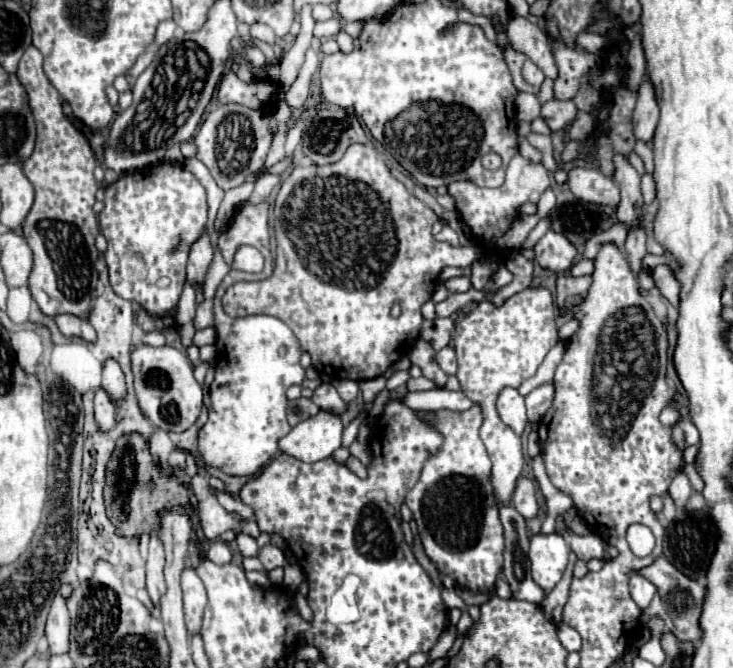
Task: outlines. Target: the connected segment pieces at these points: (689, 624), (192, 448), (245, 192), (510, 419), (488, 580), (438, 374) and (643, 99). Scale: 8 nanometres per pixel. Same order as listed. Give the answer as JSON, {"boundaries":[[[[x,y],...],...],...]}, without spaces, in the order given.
{"boundaries":[[[[665,556],[657,558],[651,566],[639,570],[637,574],[645,576],[647,580],[651,580],[657,586],[657,594],[655,600],[649,604],[649,608],[643,610],[641,622],[645,622],[651,616],[661,616],[665,620],[665,626],[671,634],[675,634],[681,640],[681,632],[699,632],[699,614],[701,614],[701,604],[703,604],[703,596],[705,596],[705,586],[697,580],[689,580],[689,576],[685,576],[681,570],[677,570],[673,564],[669,564],[669,560],[665,560]]],[[[204,406],[201,411],[201,416],[199,416],[199,420],[189,428],[189,430],[185,430],[183,434],[175,434],[175,432],[169,432],[169,436],[171,436],[171,440],[173,440],[173,444],[177,446],[177,448],[181,448],[181,450],[185,450],[185,452],[189,452],[193,458],[197,458],[197,460],[203,460],[201,458],[201,454],[199,454],[199,448],[197,448],[197,432],[199,432],[199,428],[205,424],[208,420],[208,409]]],[[[263,174],[255,176],[255,180],[248,184],[242,184],[237,188],[233,188],[225,192],[224,199],[219,207],[217,218],[214,222],[214,228],[216,231],[220,231],[224,218],[229,210],[234,209],[237,205],[247,201],[255,187],[255,182],[261,178]]],[[[503,388],[499,398],[497,398],[497,412],[501,420],[517,432],[517,436],[523,434],[527,426],[527,410],[525,410],[525,400],[515,388]]],[[[473,406],[465,412],[437,410],[433,414],[417,412],[417,416],[433,430],[441,432],[443,436],[441,448],[425,462],[419,482],[409,490],[405,498],[417,522],[425,554],[431,558],[437,570],[445,576],[451,576],[459,588],[469,588],[473,592],[491,592],[497,570],[503,564],[505,538],[503,538],[503,526],[499,520],[499,508],[491,490],[491,460],[479,438],[479,428],[483,420],[481,412],[477,406]]],[[[417,340],[415,348],[409,354],[409,360],[413,364],[417,364],[423,370],[423,376],[431,378],[437,386],[443,386],[445,384],[447,374],[437,366],[437,362],[435,362],[435,350],[433,350],[431,344],[427,344],[423,340]]],[[[643,82],[639,86],[639,100],[637,100],[637,108],[635,108],[635,114],[633,114],[633,134],[635,134],[635,138],[641,140],[641,142],[653,140],[657,120],[659,120],[659,106],[657,106],[657,100],[655,100],[653,86],[649,82]]]]}

